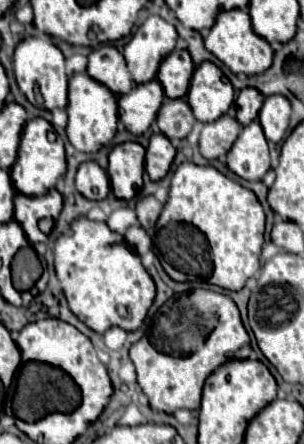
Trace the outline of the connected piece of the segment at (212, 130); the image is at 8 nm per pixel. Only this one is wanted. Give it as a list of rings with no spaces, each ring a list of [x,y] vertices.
[[[223,114],[219,120],[205,124],[199,136],[199,152],[203,158],[225,162],[225,154],[231,150],[241,128],[243,126],[229,114]]]

